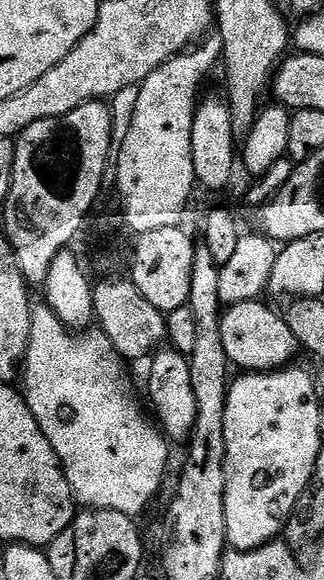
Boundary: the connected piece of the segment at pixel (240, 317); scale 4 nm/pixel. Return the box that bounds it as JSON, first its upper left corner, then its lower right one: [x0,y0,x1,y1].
[220,300,300,372]

